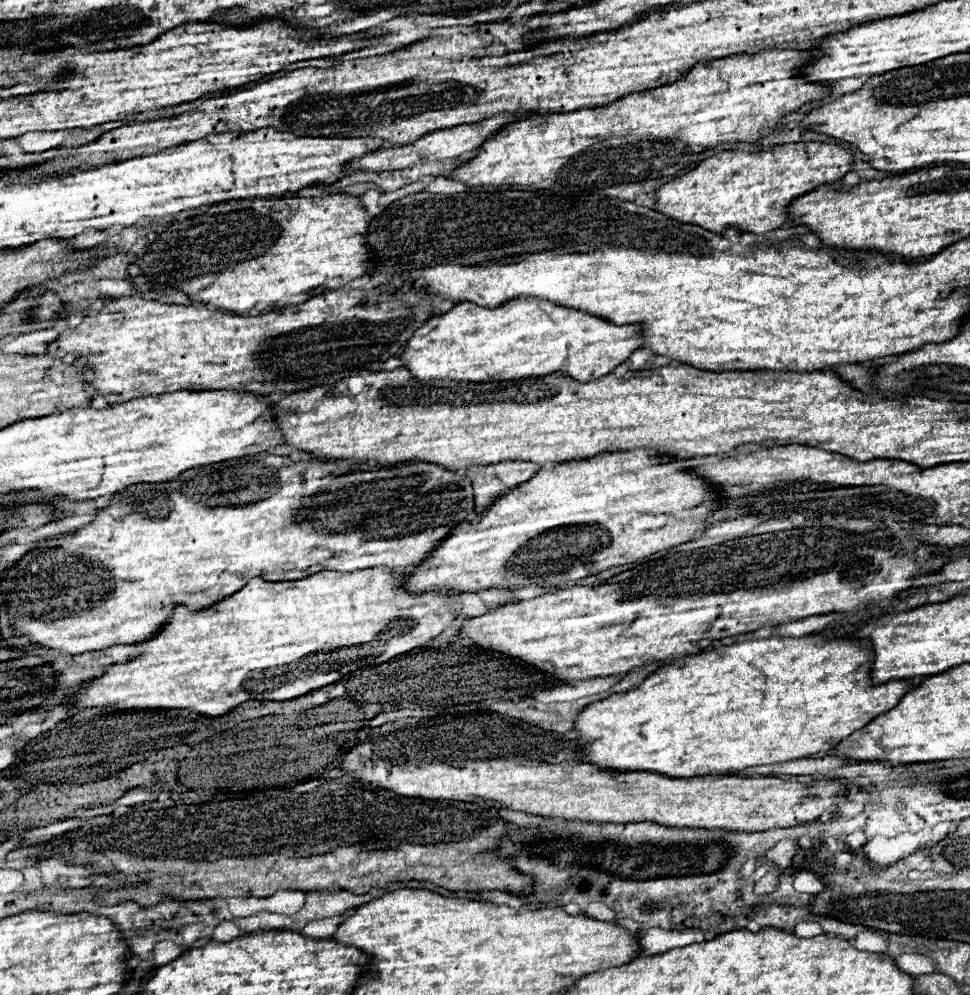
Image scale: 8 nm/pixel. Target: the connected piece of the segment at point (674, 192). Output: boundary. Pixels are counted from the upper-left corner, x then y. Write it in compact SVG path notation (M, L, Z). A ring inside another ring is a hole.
M788 143L770 151L722 151L702 161L690 173L656 191L654 209L682 223L700 225L712 233L730 227L766 233L788 221L788 205L824 183L840 181L852 169L854 157L836 143Z

